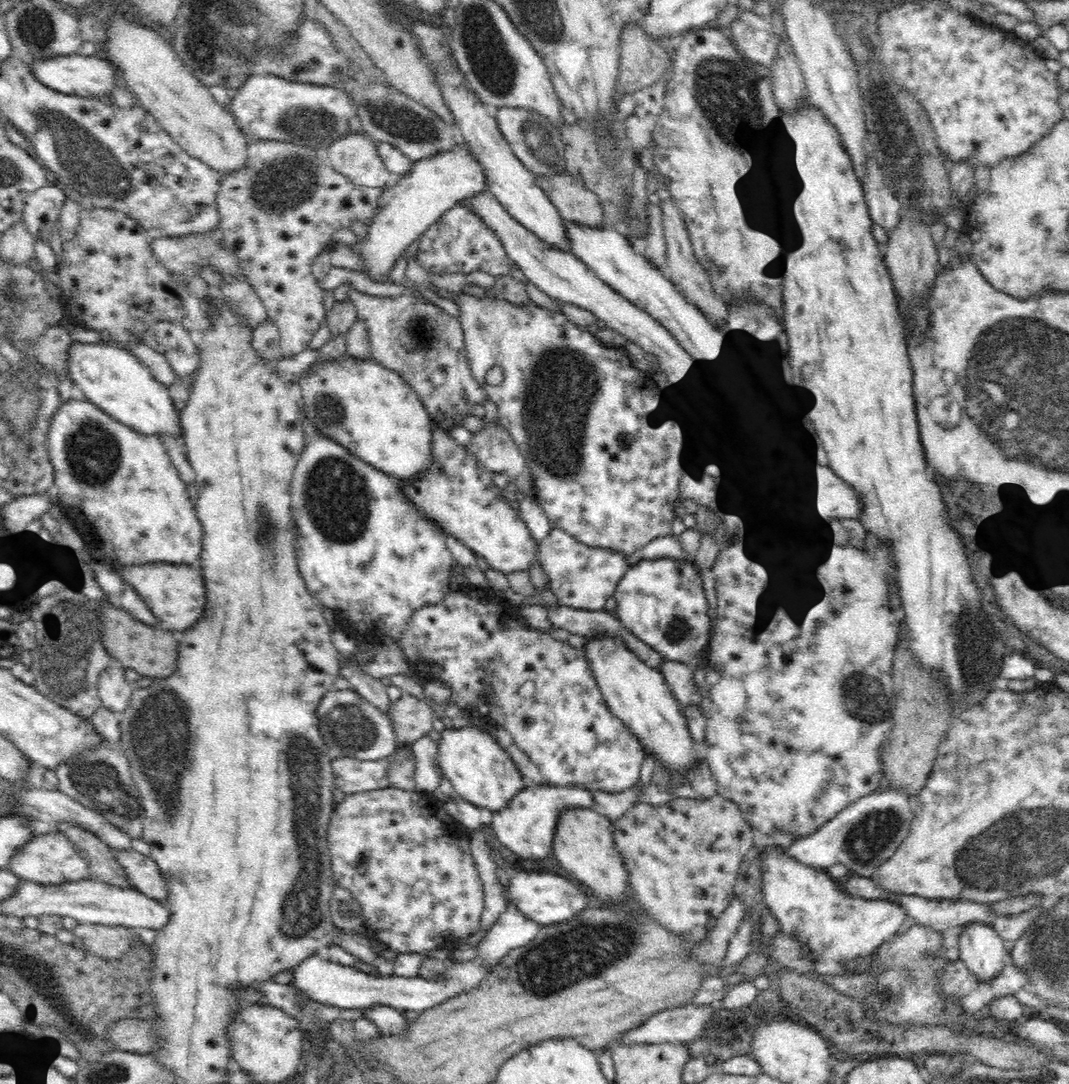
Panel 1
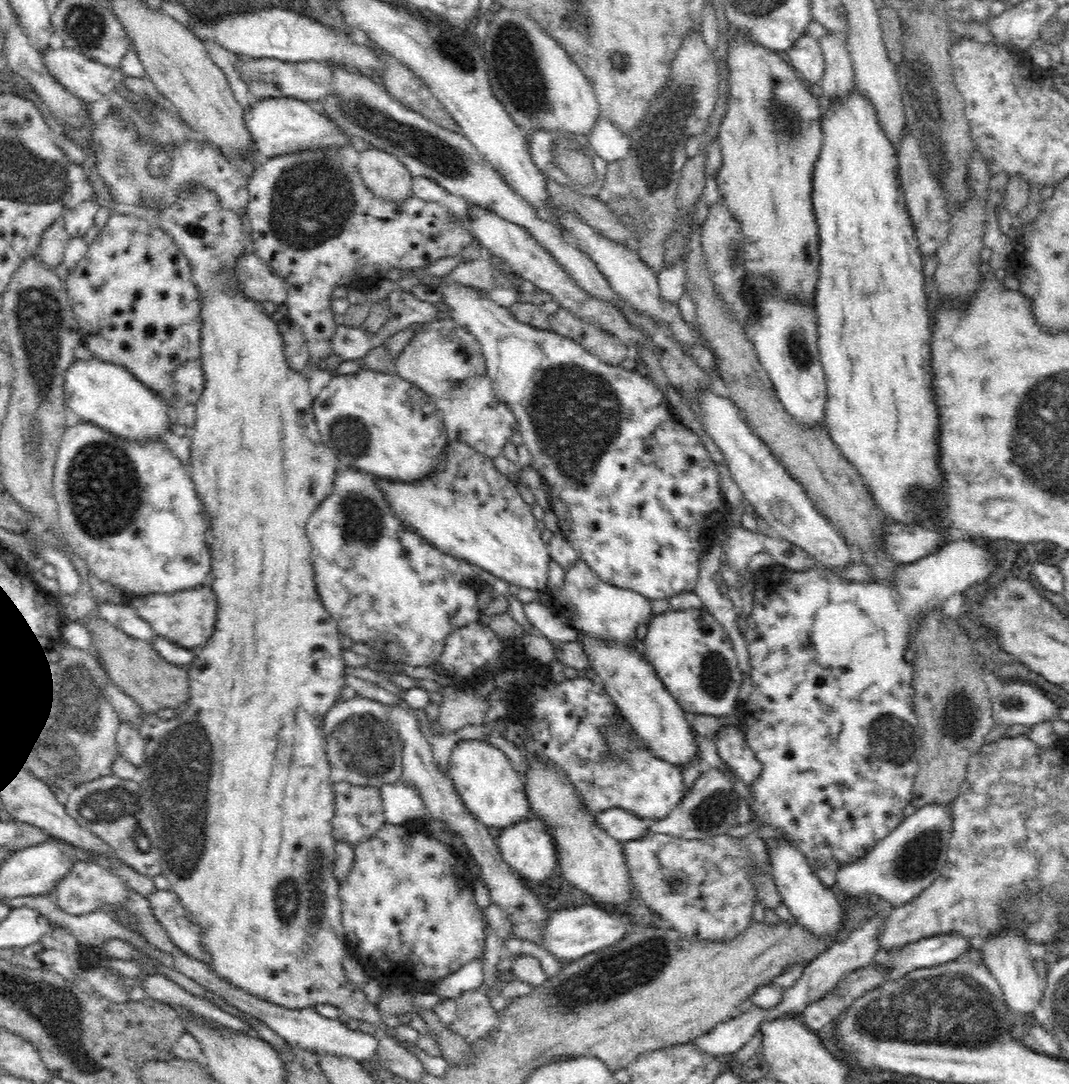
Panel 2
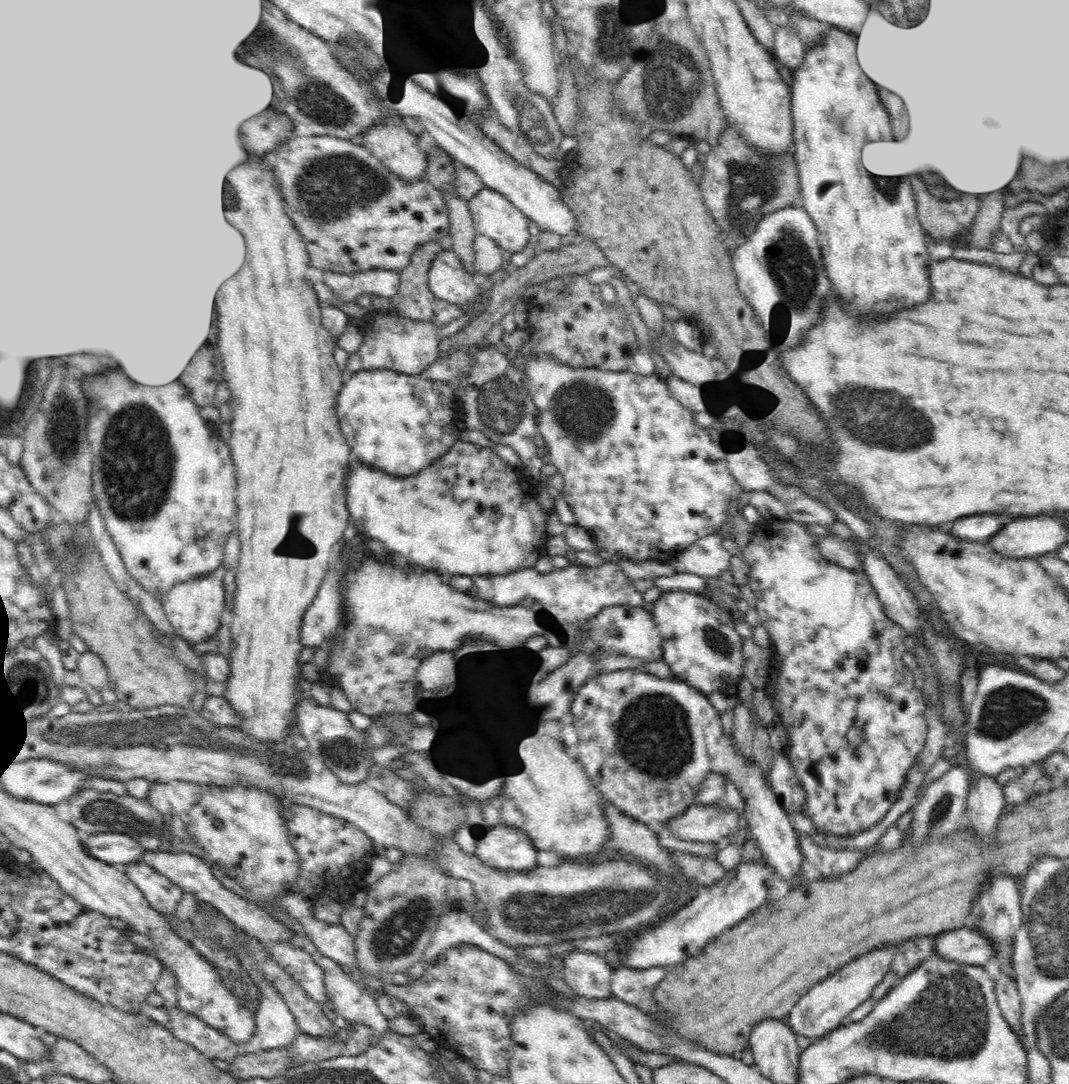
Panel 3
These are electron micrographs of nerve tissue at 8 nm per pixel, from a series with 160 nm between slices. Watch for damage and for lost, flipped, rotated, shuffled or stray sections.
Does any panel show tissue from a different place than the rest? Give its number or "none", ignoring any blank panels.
none

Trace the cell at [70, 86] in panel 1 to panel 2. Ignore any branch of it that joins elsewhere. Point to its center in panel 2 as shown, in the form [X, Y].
[86, 79]

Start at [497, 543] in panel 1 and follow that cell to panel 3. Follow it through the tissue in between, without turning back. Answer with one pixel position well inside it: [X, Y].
[466, 510]

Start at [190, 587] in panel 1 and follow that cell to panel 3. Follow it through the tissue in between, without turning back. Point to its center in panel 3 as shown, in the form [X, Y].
[198, 609]

